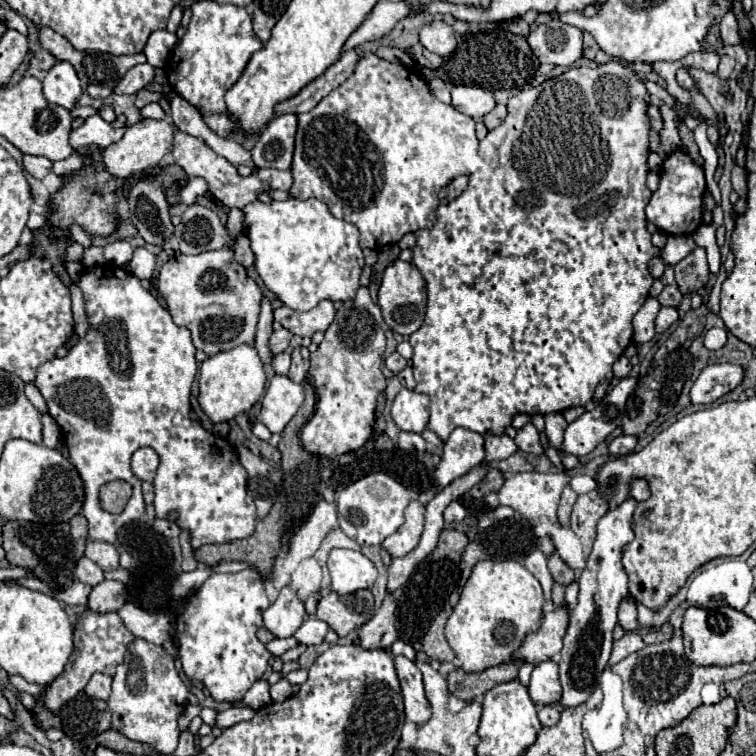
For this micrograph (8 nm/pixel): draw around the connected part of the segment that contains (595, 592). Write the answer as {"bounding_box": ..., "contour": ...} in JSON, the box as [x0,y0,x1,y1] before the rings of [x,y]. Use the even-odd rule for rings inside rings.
{"bounding_box":[560,498,636,706],"contour":[[[628,498],[614,510],[608,510],[600,522],[594,540],[594,548],[588,556],[588,564],[578,580],[580,594],[578,606],[572,612],[564,646],[560,652],[560,682],[562,682],[562,698],[560,706],[578,706],[590,698],[590,694],[598,688],[598,680],[602,670],[606,668],[608,656],[612,652],[612,630],[616,626],[618,604],[628,594],[628,576],[622,566],[622,546],[632,540],[632,514],[636,508],[636,500]]]}

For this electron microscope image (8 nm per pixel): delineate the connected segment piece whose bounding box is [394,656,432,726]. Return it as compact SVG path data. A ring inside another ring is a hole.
M396 656L394 664L396 664L398 680L400 680L400 686L402 686L406 720L414 722L416 726L422 726L430 720L432 708L430 708L430 702L424 694L424 684L422 684L420 670L416 668L416 664L412 660L408 660L404 656Z

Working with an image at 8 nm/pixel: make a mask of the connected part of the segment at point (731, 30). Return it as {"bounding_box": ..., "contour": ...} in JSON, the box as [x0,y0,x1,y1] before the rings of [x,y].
{"bounding_box":[718,12,743,46],"contour":[[[727,12],[718,26],[725,46],[743,44],[736,18],[732,12]]]}

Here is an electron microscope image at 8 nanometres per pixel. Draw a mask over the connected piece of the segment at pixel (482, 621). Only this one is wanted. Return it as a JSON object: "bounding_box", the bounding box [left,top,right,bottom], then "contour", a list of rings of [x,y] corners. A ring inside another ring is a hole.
{"bounding_box":[446,560,542,672],"contour":[[[516,560],[478,562],[446,624],[446,640],[456,654],[455,666],[466,672],[482,672],[512,658],[524,638],[540,628],[542,606],[540,582]]]}

